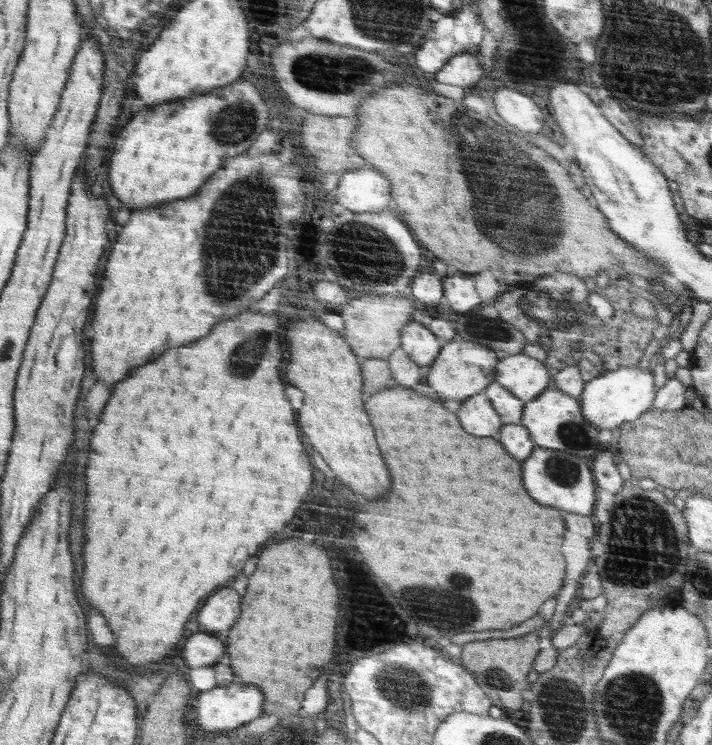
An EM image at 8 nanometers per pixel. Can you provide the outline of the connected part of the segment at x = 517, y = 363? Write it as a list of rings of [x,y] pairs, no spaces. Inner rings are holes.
[[[520,353],[500,358],[496,382],[525,404],[544,394],[552,385],[549,369],[541,360]]]

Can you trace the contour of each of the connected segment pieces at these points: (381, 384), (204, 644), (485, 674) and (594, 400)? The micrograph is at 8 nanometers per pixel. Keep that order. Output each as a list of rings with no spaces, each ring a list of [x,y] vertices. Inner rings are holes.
[[[363,359],[362,376],[364,376],[363,395],[377,395],[376,392],[398,386],[394,379],[393,372],[390,371],[387,359]]]
[[[205,632],[194,634],[186,640],[184,644],[184,660],[190,666],[194,667],[214,666],[220,662],[224,654],[224,644],[216,638],[216,634]]]
[[[530,632],[520,638],[514,639],[488,639],[482,641],[472,641],[465,643],[461,649],[461,655],[458,658],[470,672],[478,676],[478,684],[482,684],[482,688],[486,688],[486,692],[490,692],[490,700],[495,700],[494,706],[508,708],[512,712],[520,710],[522,704],[510,704],[516,702],[520,698],[520,683],[526,683],[526,676],[532,671],[534,659],[541,651],[538,643],[538,633]],[[500,691],[500,700],[504,700],[504,704],[498,704],[497,692]]]
[[[639,365],[634,367],[620,366],[614,372],[606,372],[598,376],[596,380],[585,382],[582,390],[582,415],[590,421],[590,425],[598,429],[610,429],[617,431],[622,422],[632,422],[644,414],[650,406],[653,406],[658,390],[654,386],[654,376],[650,369],[644,370]]]

